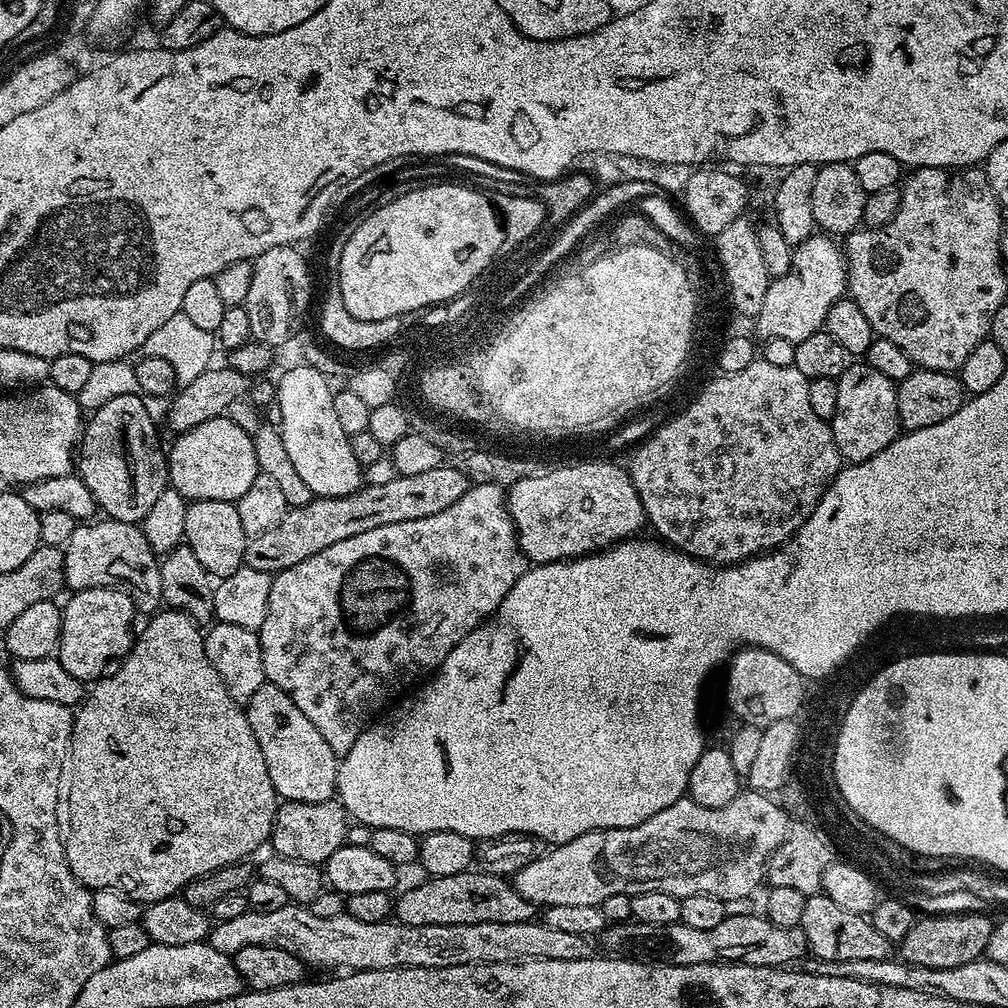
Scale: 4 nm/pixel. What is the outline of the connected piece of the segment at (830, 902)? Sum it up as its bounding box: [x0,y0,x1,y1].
[799,894,893,962]

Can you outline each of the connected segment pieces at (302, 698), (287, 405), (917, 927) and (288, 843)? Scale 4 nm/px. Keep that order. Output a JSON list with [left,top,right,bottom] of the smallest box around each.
[[258,484,526,758],[275,366,362,497],[898,914,994,968],[270,799,350,866]]

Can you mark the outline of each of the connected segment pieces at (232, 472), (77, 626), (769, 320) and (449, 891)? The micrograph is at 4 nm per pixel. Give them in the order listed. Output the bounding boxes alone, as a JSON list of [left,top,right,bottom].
[[166,415,260,501],[58,588,138,682],[755,234,847,345],[394,870,538,926]]

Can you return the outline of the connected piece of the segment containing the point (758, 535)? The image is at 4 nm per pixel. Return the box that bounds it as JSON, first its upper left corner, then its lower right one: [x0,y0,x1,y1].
[630,358,842,566]

